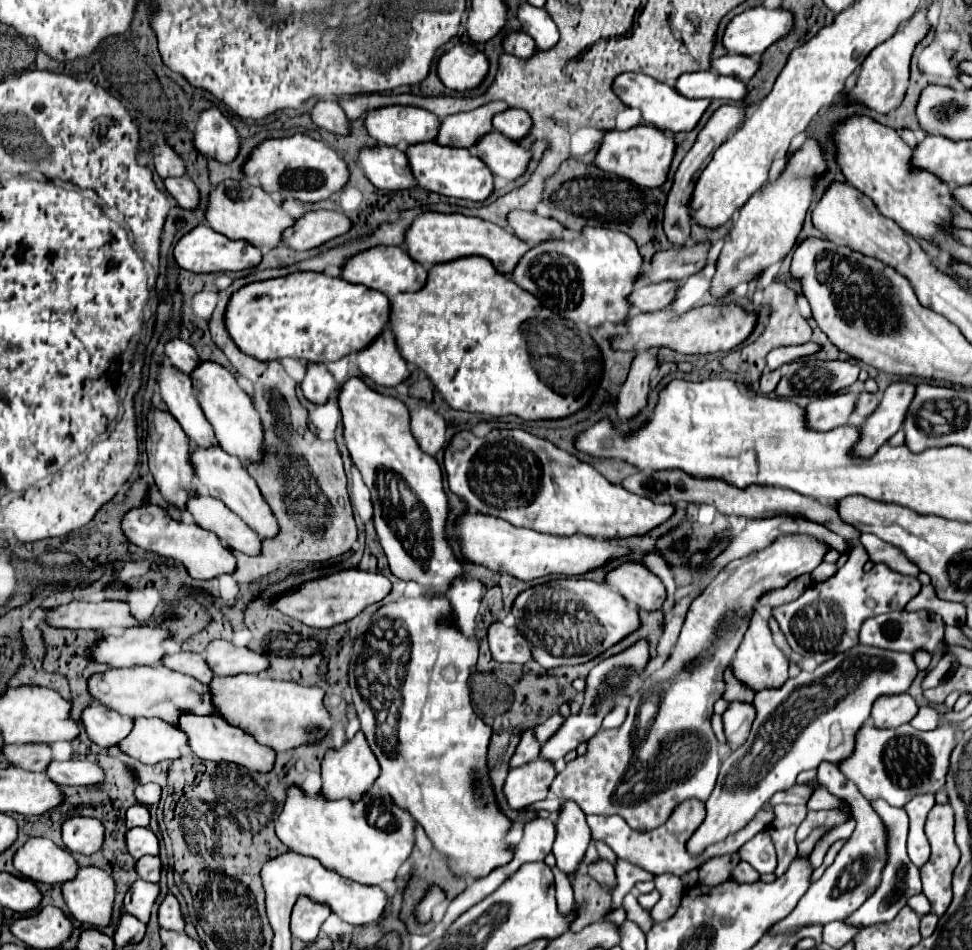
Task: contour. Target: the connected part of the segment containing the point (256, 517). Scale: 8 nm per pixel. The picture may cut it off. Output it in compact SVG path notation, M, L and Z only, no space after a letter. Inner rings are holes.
M213 446L211 450L195 450L191 454L191 460L195 462L195 476L201 484L201 488L221 500L229 510L233 510L247 526L251 526L261 538L271 538L279 532L279 524L277 524L277 518L273 516L269 504L265 502L265 498L261 496L255 480L249 476L247 468L243 466L243 462L239 462L239 458L235 456L229 456L225 454L219 446Z

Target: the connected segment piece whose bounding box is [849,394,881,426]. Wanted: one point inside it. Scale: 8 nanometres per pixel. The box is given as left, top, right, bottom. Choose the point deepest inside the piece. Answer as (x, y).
(866, 405)

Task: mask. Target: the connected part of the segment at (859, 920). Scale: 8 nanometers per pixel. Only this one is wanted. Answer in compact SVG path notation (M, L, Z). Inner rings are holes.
M881 798L873 802L873 810L881 816L883 824L887 826L887 834L889 834L889 858L887 858L887 866L883 870L883 878L881 878L881 886L875 890L875 894L871 898L867 898L863 902L863 906L859 910L855 910L855 914L851 914L851 918L845 918L847 926L871 926L877 922L885 922L887 918L895 918L897 912L907 904L907 900L911 896L921 893L921 878L919 878L919 868L915 864L911 864L909 856L907 856L907 814L903 808L893 808L887 802L883 802Z

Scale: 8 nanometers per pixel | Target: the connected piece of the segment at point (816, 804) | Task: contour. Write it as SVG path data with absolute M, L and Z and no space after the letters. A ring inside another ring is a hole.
M817 788L811 796L811 808L813 810L843 810L843 800L835 798L833 794L829 794L825 788Z

